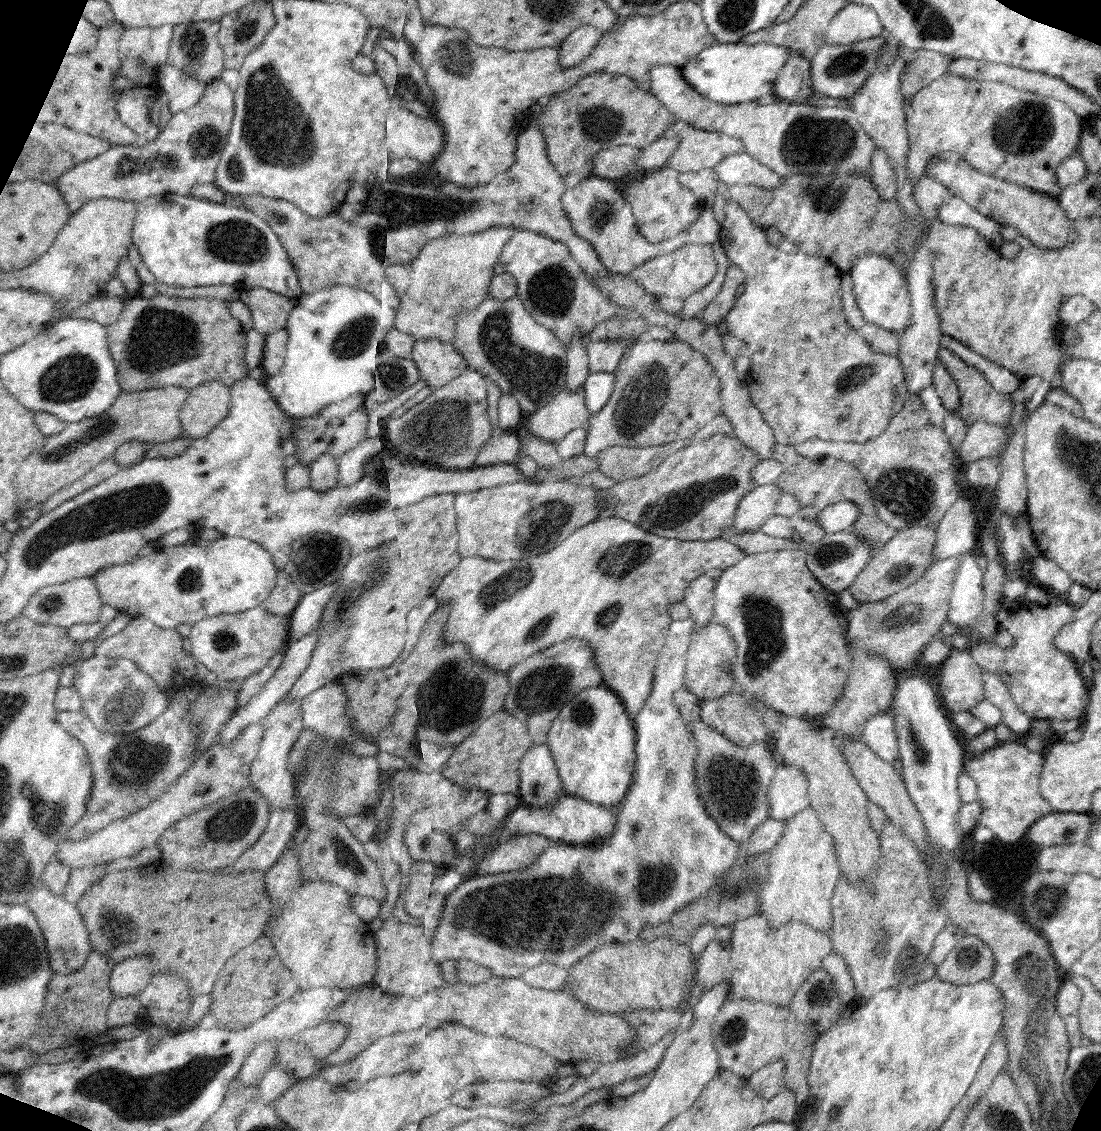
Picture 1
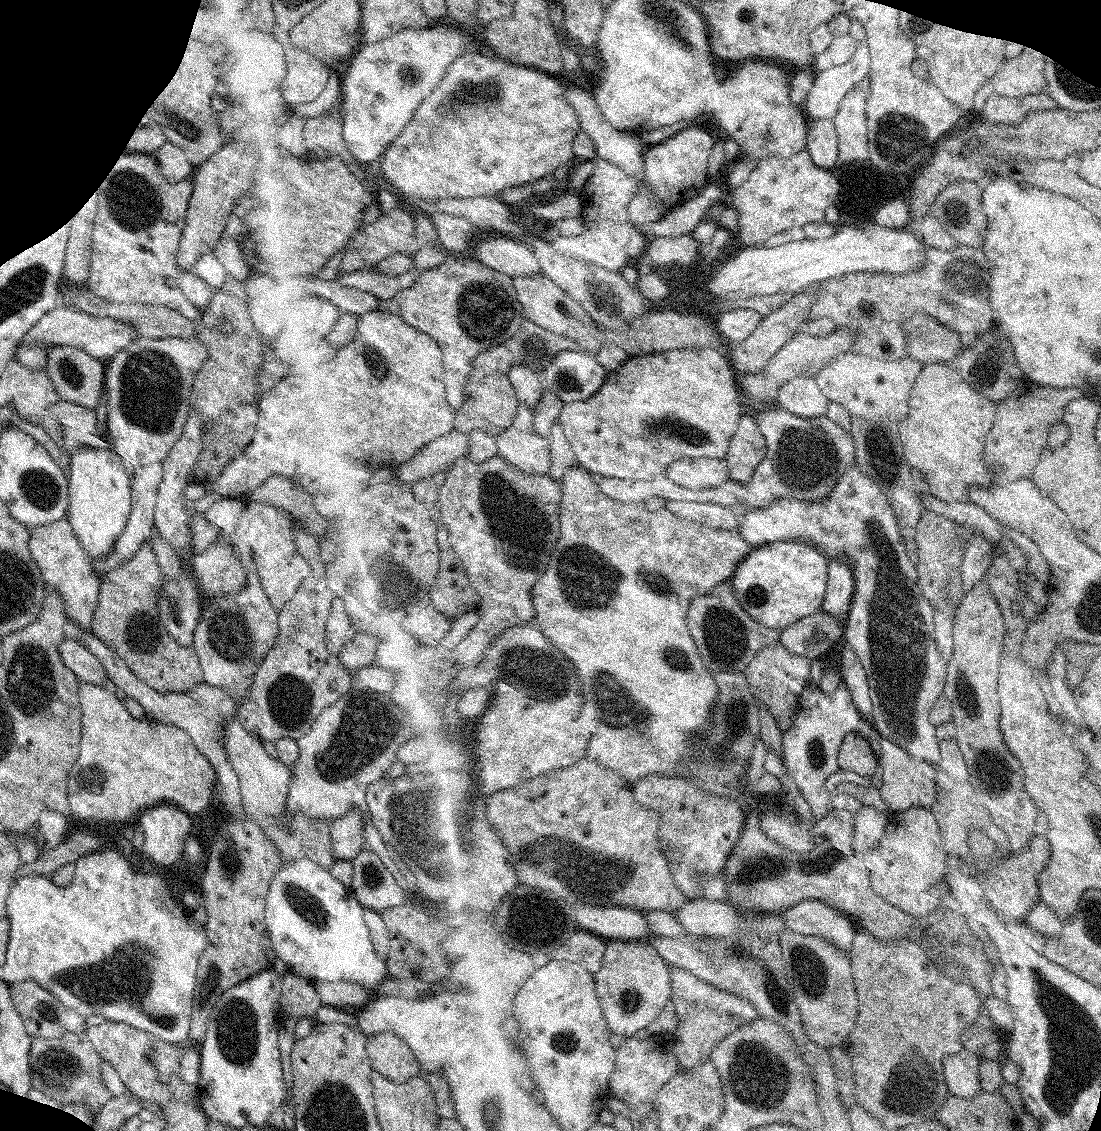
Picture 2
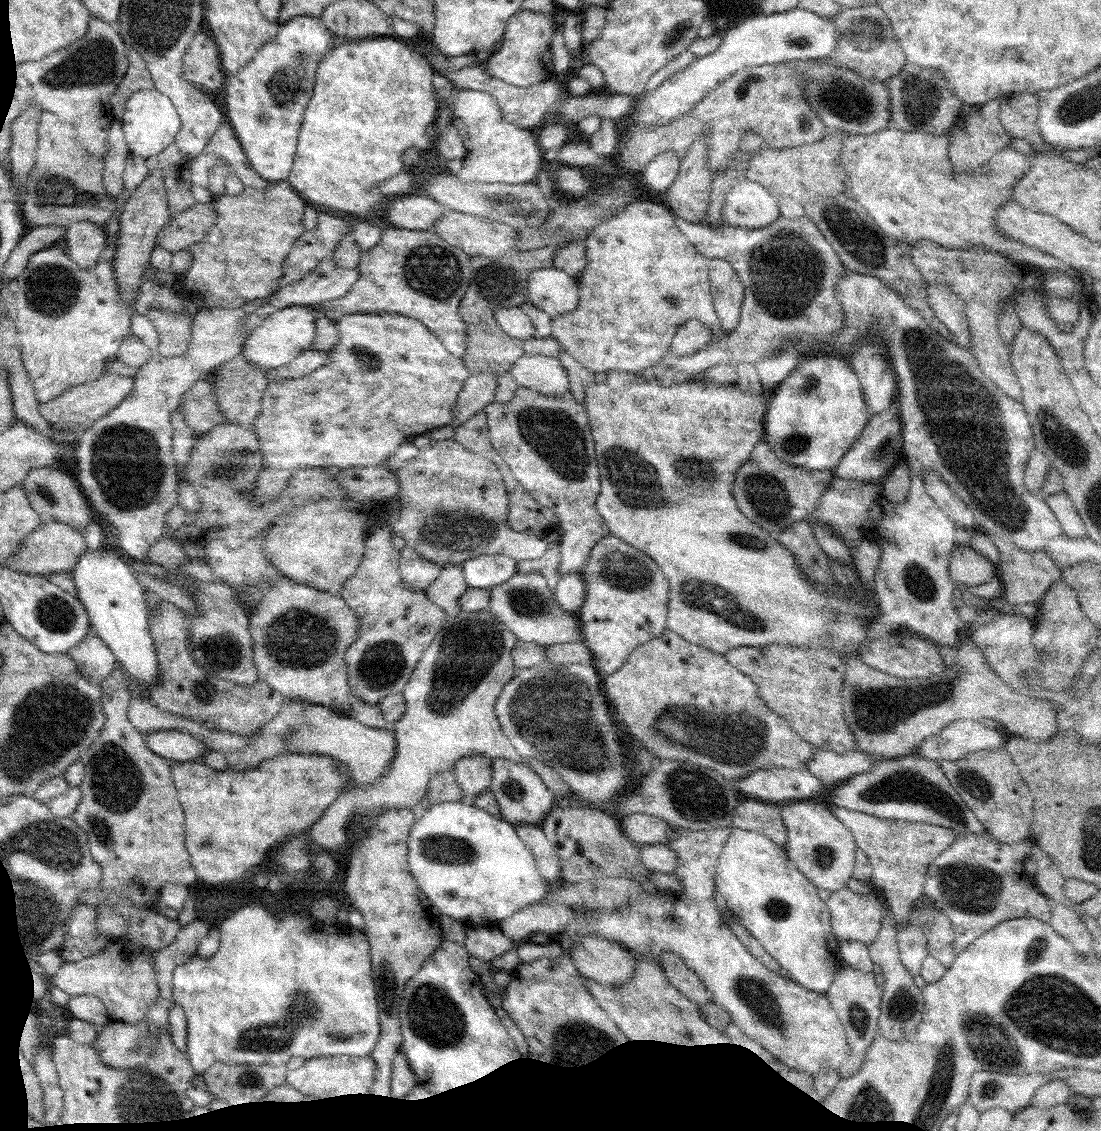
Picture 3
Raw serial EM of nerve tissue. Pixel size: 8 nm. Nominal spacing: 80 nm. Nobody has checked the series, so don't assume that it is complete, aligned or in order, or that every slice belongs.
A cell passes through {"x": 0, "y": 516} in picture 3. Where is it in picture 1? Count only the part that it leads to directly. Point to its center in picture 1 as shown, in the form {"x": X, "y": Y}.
{"x": 804, "y": 33}

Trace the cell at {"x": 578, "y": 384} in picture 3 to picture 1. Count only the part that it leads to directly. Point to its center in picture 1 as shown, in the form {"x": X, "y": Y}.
{"x": 756, "y": 542}

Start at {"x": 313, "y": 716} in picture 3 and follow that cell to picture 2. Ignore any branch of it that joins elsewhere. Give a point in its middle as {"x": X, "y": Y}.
{"x": 265, "y": 782}

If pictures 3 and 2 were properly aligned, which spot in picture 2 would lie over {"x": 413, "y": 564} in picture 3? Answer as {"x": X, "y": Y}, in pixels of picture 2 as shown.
{"x": 342, "y": 617}

